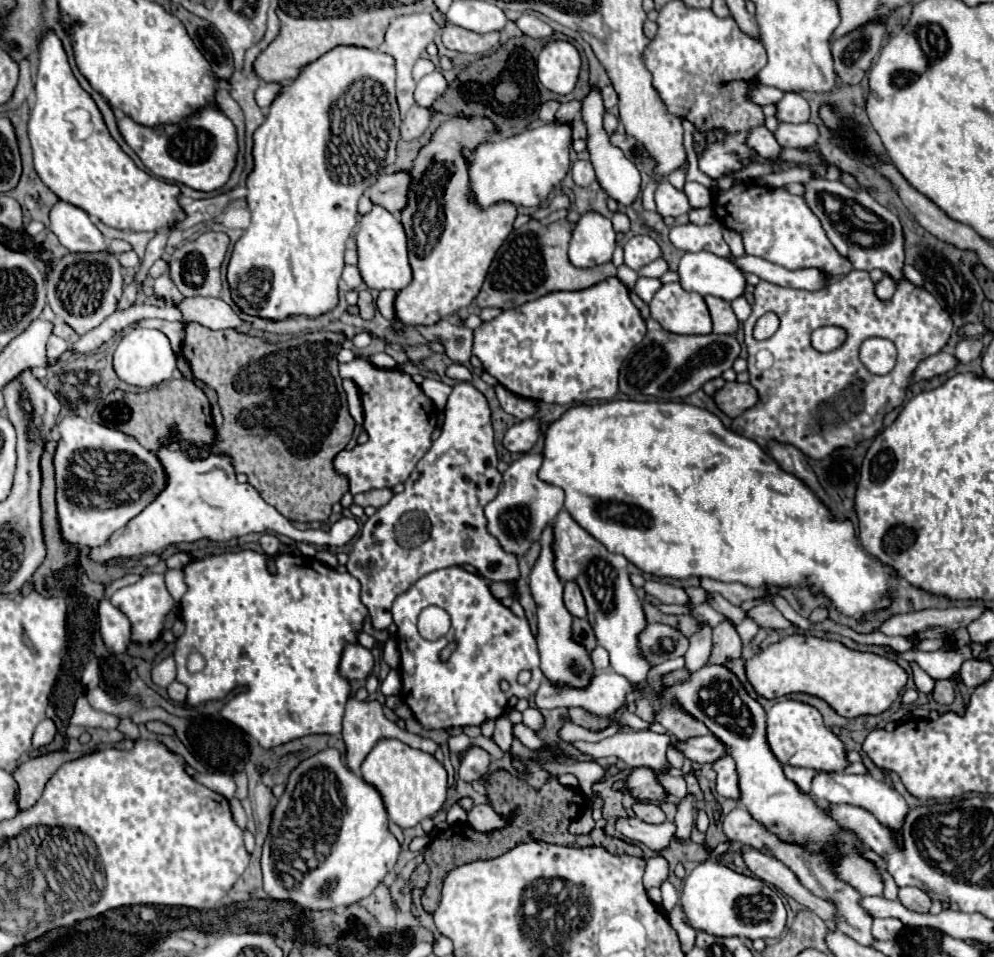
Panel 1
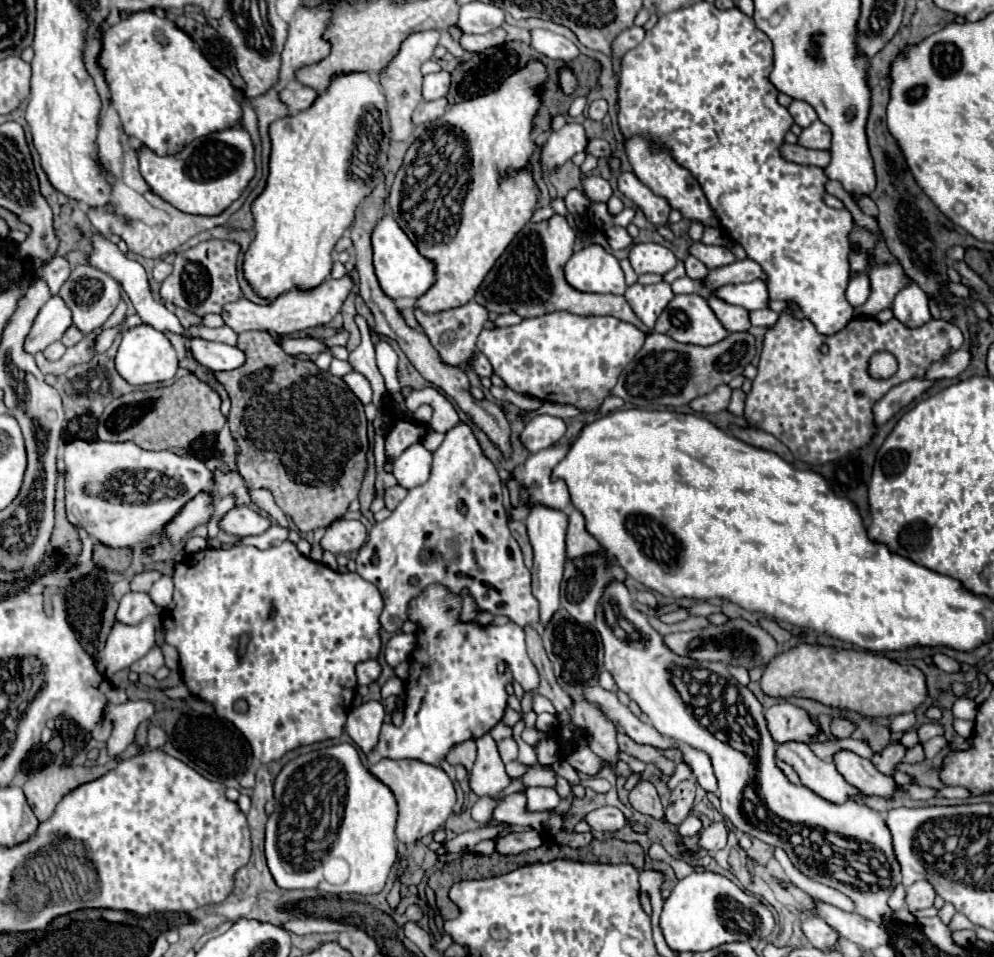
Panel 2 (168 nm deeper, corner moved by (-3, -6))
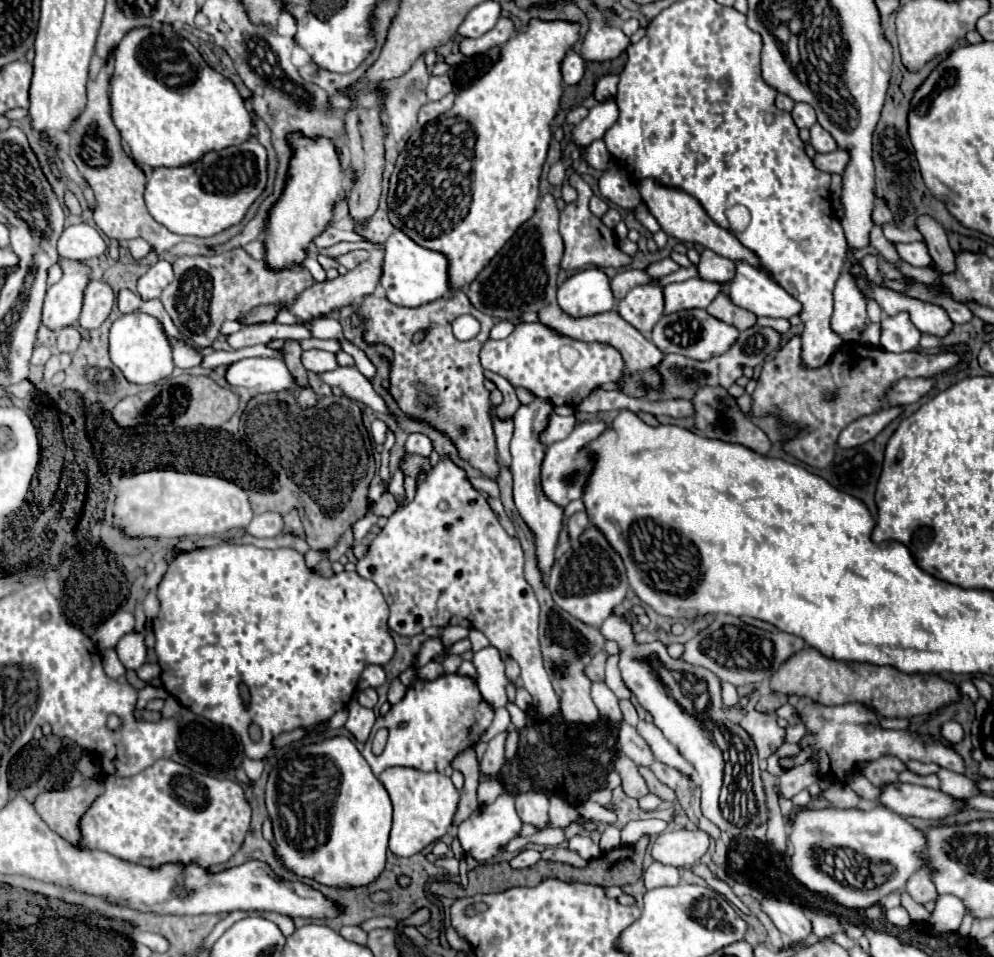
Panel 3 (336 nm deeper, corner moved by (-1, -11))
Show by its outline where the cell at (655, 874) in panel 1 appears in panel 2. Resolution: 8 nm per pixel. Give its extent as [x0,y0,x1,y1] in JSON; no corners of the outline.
[638,870,662,932]

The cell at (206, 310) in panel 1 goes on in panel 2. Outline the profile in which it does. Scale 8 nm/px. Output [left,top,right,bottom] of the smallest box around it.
[222,274,352,334]

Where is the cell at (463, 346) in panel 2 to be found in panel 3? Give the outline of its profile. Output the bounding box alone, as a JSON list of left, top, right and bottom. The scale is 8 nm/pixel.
[358,291,498,479]

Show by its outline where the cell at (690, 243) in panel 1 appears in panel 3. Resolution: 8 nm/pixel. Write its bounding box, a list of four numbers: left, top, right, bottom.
[698,249,734,283]

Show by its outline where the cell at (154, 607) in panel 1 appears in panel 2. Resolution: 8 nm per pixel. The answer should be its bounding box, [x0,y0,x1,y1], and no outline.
[116,592,160,624]

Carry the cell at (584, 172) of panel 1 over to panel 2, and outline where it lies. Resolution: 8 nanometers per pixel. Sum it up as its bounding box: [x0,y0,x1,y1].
[582,176,612,202]

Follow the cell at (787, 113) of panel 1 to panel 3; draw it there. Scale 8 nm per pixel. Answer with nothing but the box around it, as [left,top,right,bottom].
[792,103,816,129]

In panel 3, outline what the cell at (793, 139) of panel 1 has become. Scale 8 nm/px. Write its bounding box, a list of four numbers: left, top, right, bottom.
[810,123,838,153]

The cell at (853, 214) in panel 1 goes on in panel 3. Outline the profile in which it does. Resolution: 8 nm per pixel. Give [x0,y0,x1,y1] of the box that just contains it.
[880,315,920,353]

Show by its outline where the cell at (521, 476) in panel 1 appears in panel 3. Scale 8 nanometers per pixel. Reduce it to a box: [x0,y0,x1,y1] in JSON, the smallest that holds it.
[542,421,606,507]

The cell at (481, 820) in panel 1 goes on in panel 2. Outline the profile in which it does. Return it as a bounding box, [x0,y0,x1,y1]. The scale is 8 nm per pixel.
[496,830,542,854]

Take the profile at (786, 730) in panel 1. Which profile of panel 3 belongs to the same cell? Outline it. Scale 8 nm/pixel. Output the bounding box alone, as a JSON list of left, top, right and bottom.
[878,783,964,819]

